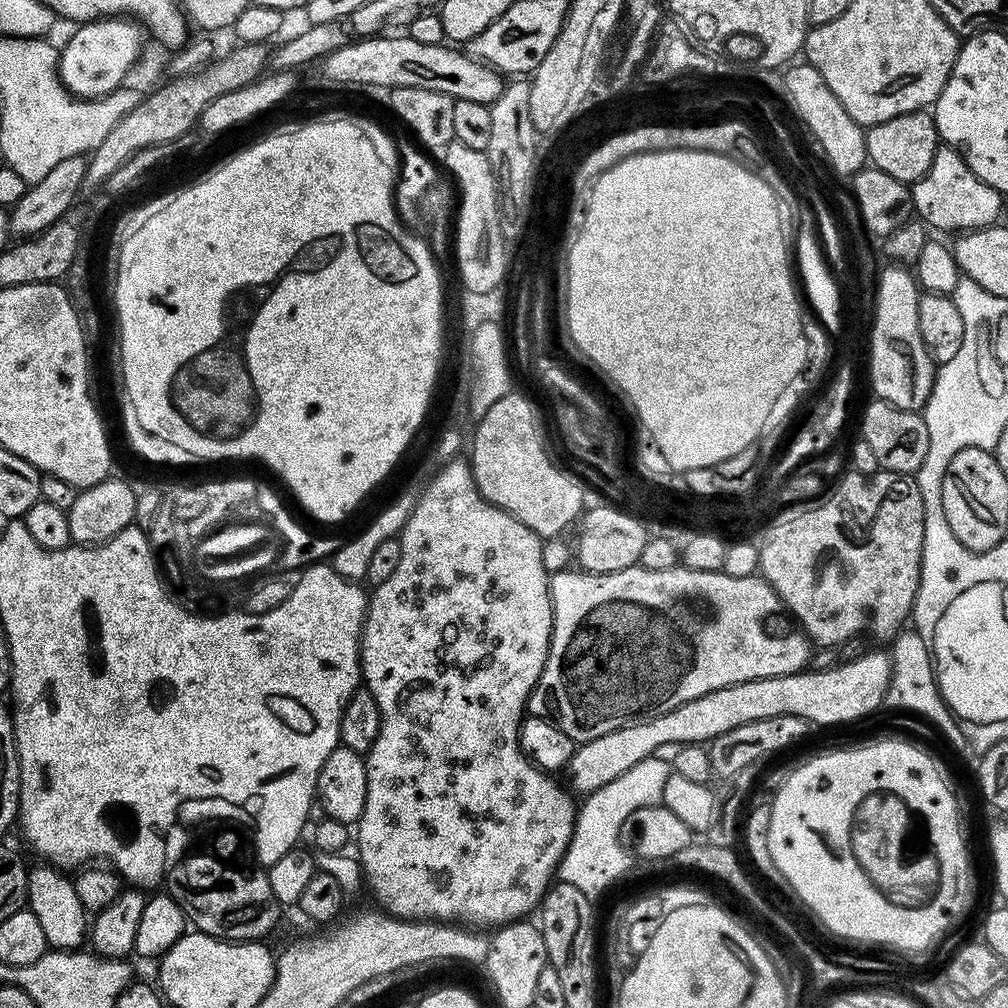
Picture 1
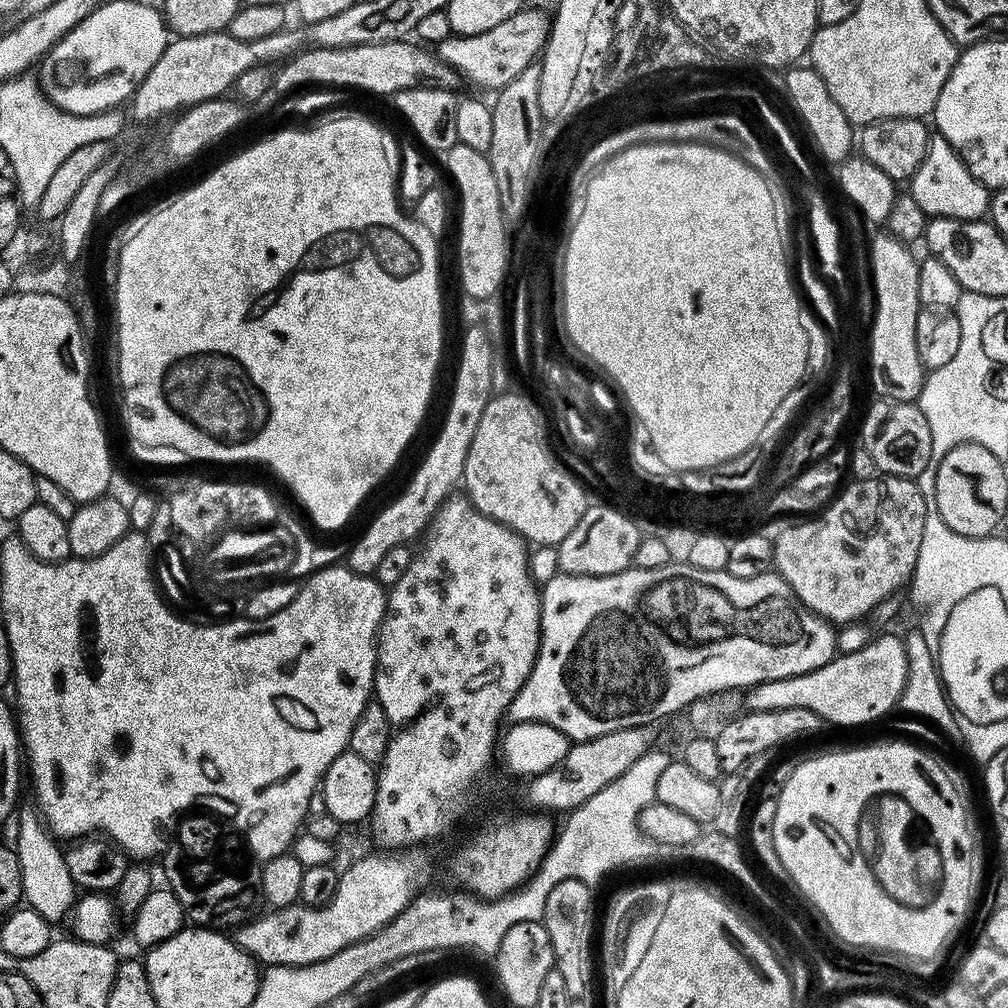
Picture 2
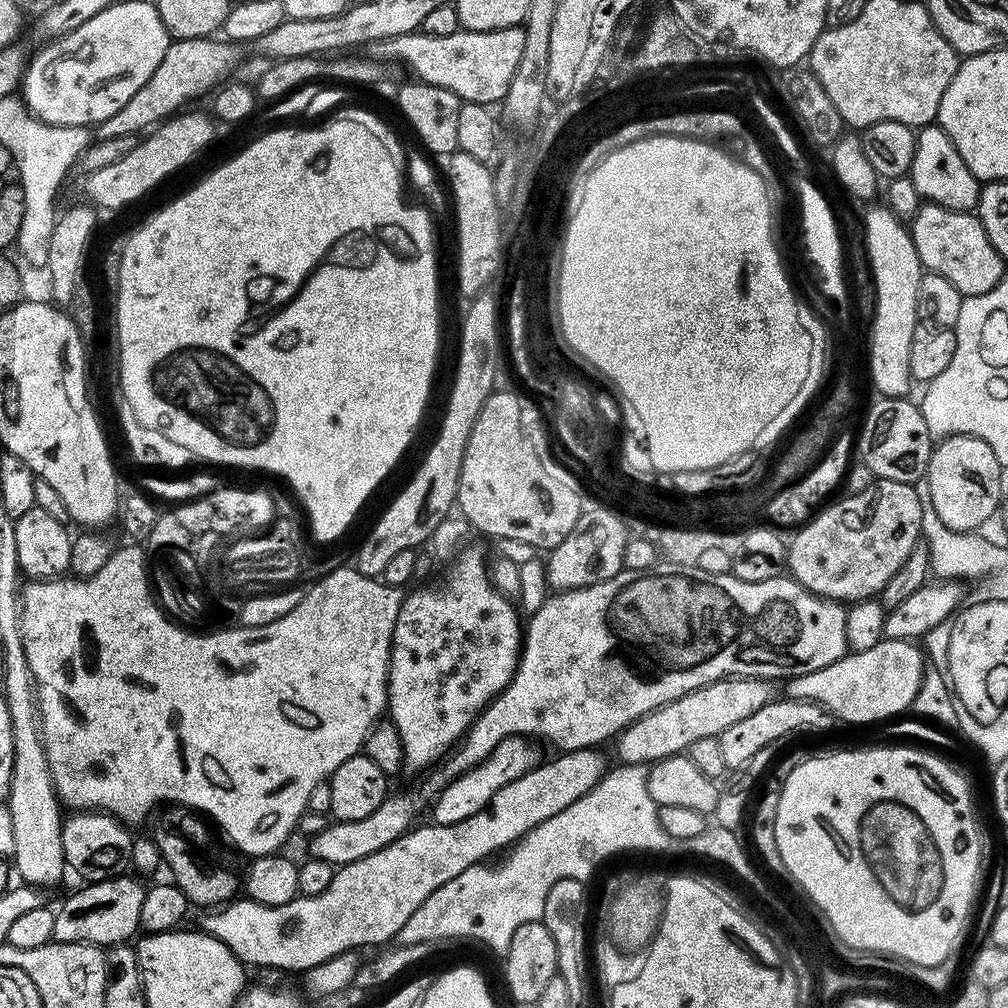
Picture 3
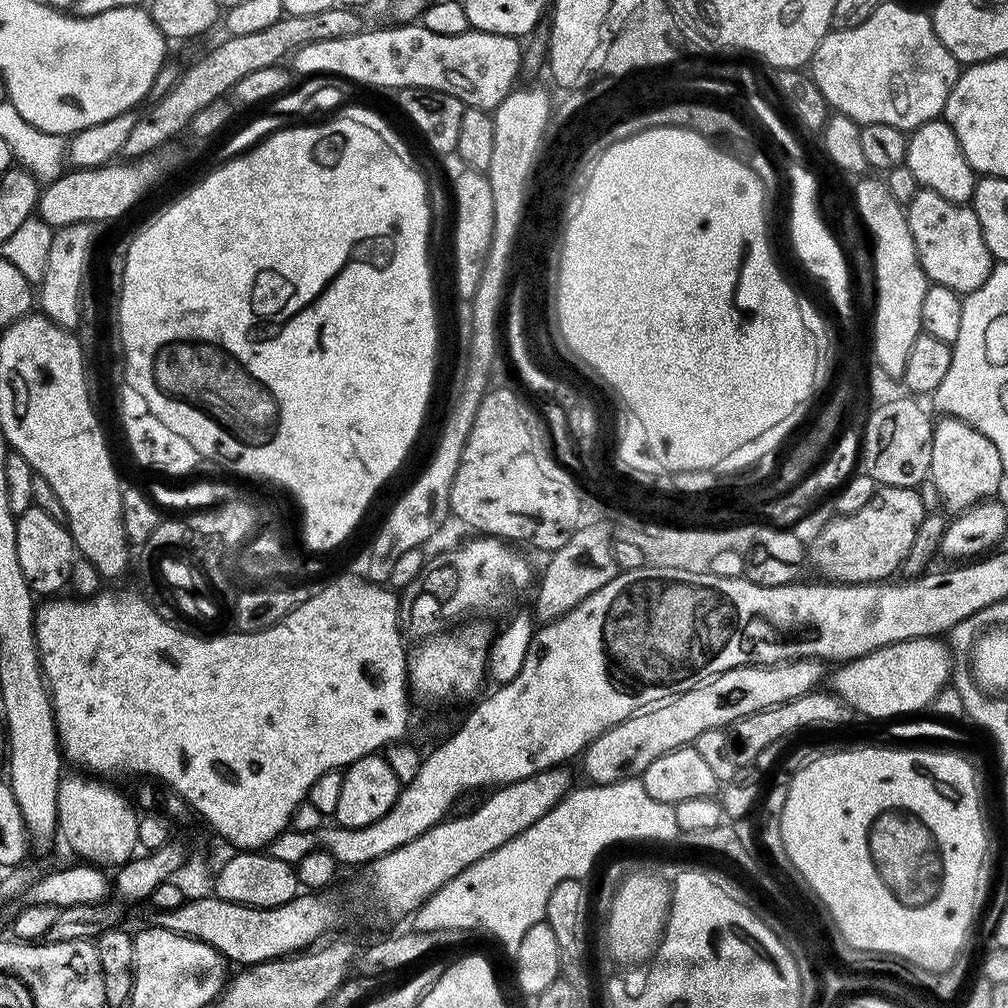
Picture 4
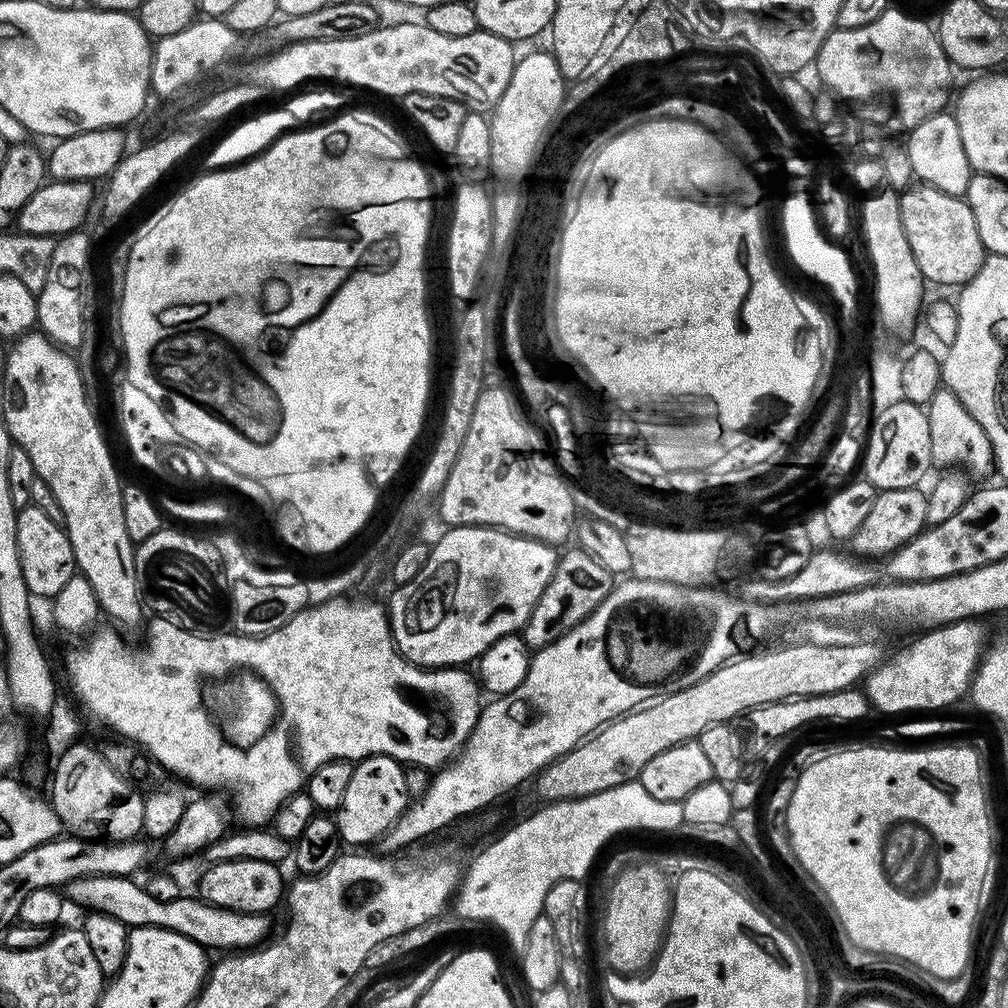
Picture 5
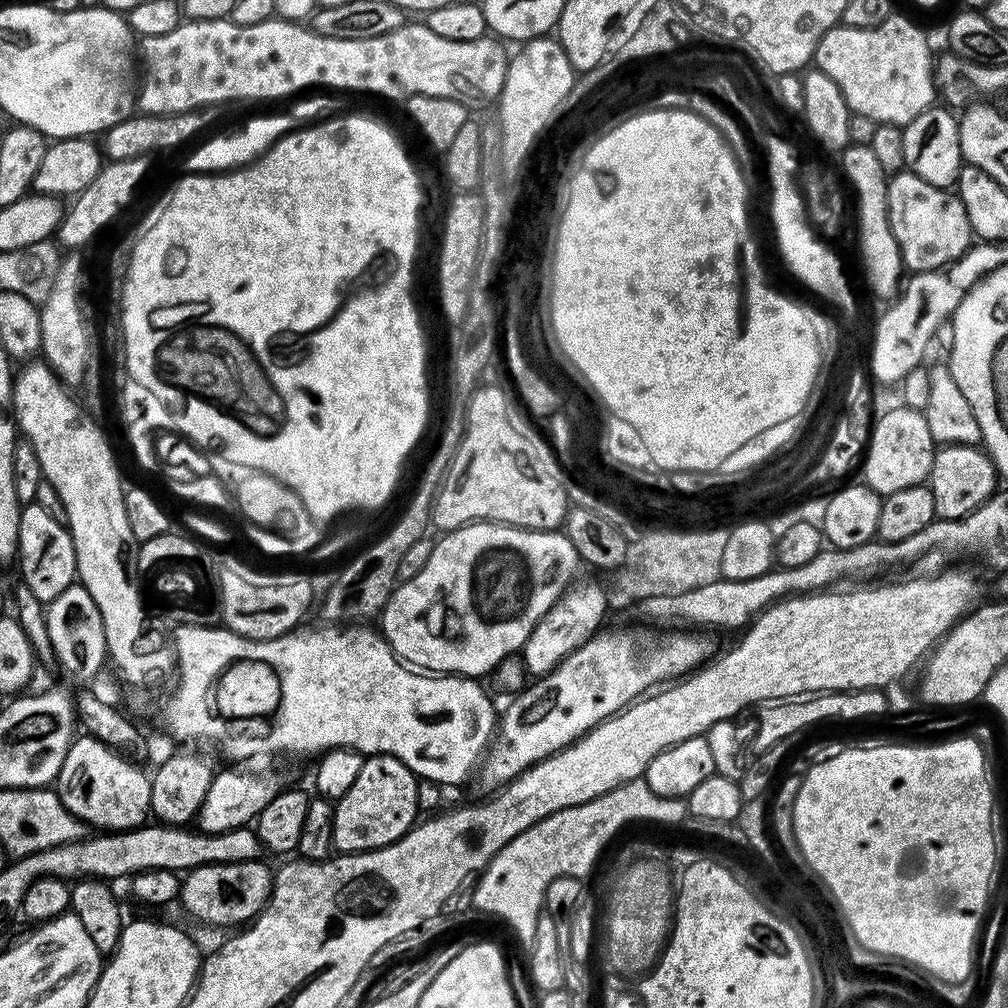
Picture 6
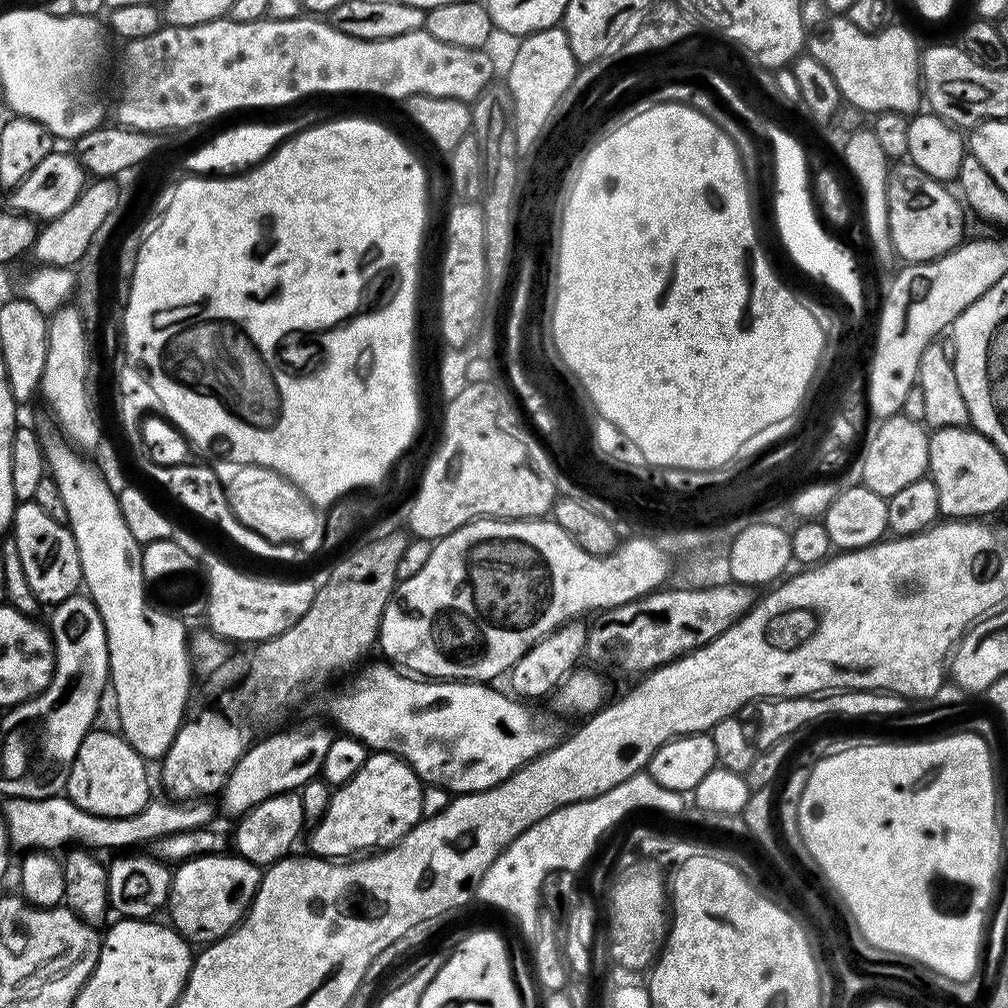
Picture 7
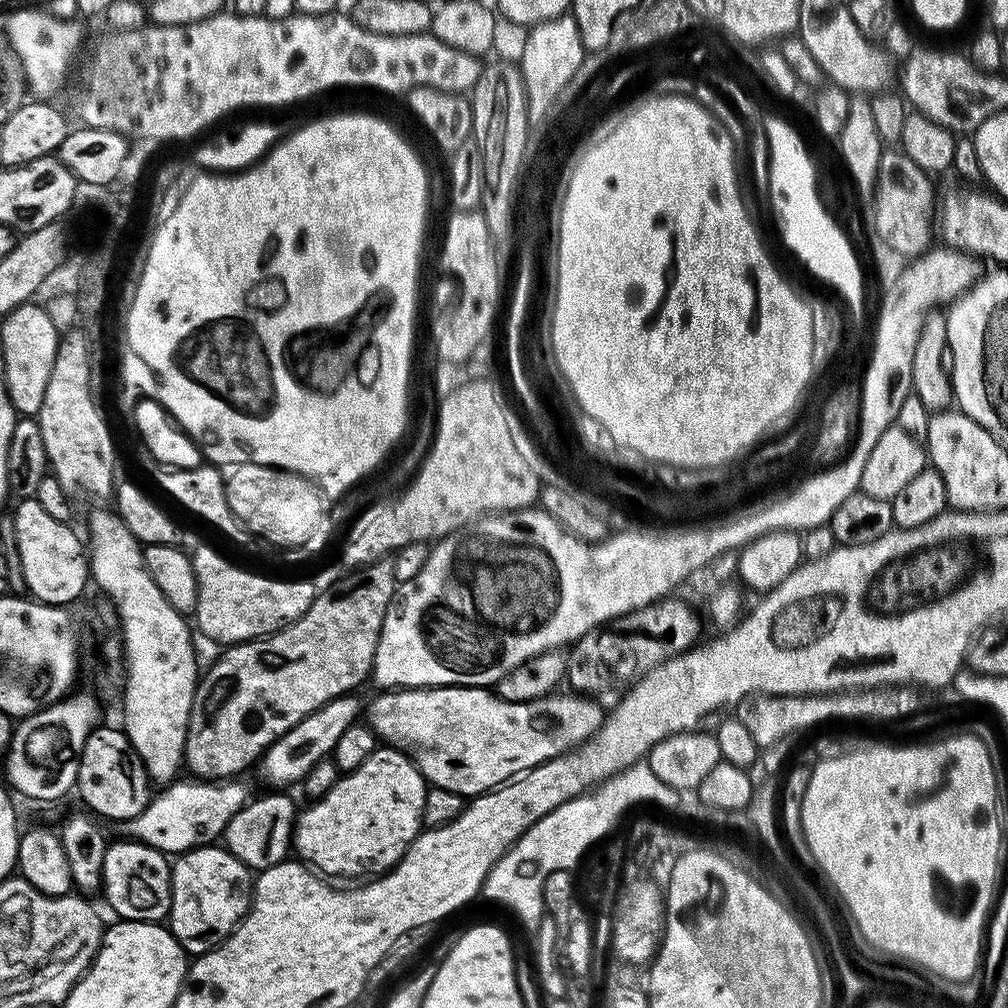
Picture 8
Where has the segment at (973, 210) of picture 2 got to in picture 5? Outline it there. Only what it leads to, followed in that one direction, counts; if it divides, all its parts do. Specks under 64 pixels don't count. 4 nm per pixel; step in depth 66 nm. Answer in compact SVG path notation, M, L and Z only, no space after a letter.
M941 110L927 116L907 133L906 147L914 177L921 184L929 184L951 196L963 197L974 174L972 164L966 158L966 146L962 146L962 134L958 134L958 122L951 111Z

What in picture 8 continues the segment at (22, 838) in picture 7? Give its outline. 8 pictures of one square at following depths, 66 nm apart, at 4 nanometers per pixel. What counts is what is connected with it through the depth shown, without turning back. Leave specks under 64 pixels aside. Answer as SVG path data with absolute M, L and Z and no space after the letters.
M199 778L184 779L177 779L175 782L161 787L160 793L157 796L155 793L149 799L142 814L129 820L119 821L119 835L129 840L137 840L139 844L145 844L165 854L183 854L191 852L193 848L203 848L219 841L223 837L224 828L230 822L230 818L234 818L234 814L238 814L238 810L248 803L250 793L248 793L247 786L239 784L241 781L236 778L223 782L209 782Z

